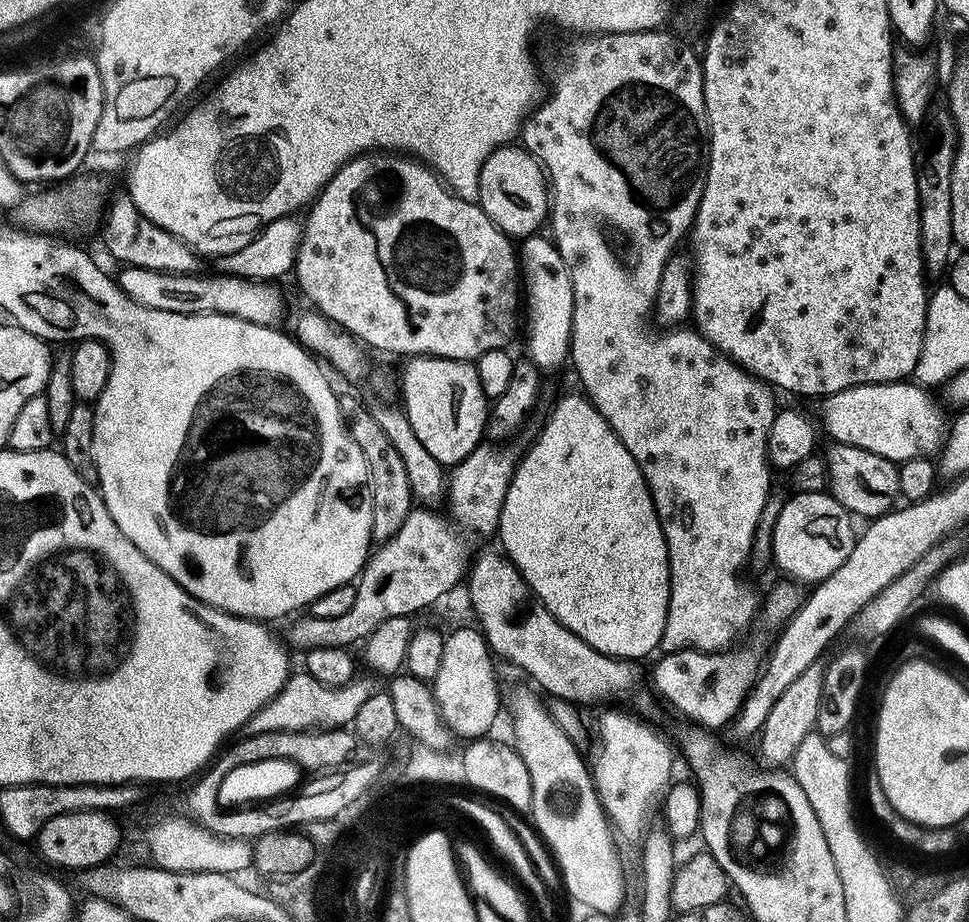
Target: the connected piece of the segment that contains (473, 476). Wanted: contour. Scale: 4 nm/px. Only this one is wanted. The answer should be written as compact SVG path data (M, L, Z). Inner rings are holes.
M482 442L462 463L451 469L446 480L446 504L452 507L453 518L460 520L462 531L472 536L488 536L499 529L500 511L506 502L506 490L517 463L517 457Z

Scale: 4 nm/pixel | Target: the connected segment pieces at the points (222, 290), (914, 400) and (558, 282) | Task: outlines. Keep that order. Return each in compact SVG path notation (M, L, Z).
M124 266L120 268L118 283L128 297L142 306L158 310L186 312L189 314L215 314L233 316L251 324L261 324L267 328L283 325L284 298L276 289L275 283L267 280L242 280L238 276L180 275L172 272L160 272L158 269L146 269Z
M897 382L895 384L859 384L853 388L847 388L841 392L836 392L832 396L823 397L822 403L824 404L820 408L820 420L819 423L822 425L824 423L824 428L826 431L832 435L831 439L837 444L853 444L858 446L862 450L870 450L874 454L879 456L885 456L887 460L895 460L897 462L903 462L906 460L915 460L921 454L932 454L928 452L933 452L933 454L939 453L941 451L942 445L946 439L946 420L944 424L944 416L940 413L940 408L938 405L932 401L931 391L925 390L921 385L915 382Z
M537 234L529 236L523 241L524 245L519 245L518 248L518 268L522 273L522 292L526 297L526 308L528 304L528 352L526 352L527 359L533 360L536 367L541 370L547 368L556 368L560 363L567 361L570 356L570 345L572 342L572 315L574 314L574 294L572 293L572 283L570 282L570 274L566 262L562 258L562 254L557 250L555 243L547 235Z

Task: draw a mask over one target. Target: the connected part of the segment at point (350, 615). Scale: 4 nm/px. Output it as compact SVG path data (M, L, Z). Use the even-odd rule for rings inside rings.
M423 506L413 507L406 522L402 522L393 536L369 555L355 585L354 606L339 618L314 618L308 614L305 620L293 619L287 643L301 650L351 649L352 644L359 645L367 640L375 628L382 626L382 622L399 616L415 617L415 612L436 606L451 587L460 586L470 568L468 540L438 513Z

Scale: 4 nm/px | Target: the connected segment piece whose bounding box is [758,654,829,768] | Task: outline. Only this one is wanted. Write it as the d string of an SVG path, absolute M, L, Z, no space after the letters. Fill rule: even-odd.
M822 655L788 688L778 702L774 704L759 735L760 750L764 756L763 763L772 768L782 768L789 765L794 759L795 750L798 748L804 734L810 732L815 725L817 712L820 709L820 700L824 695L824 678L828 669L829 657Z

